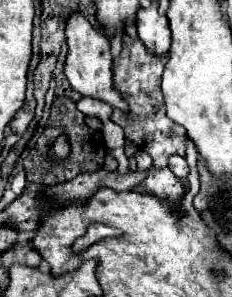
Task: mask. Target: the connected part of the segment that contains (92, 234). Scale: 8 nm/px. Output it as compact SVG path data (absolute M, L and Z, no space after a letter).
M93 223L87 233L75 241L75 251L83 251L87 249L91 243L99 241L101 237L115 237L115 235L121 235L119 229L113 229L113 227L107 227L107 225L101 225L101 223Z

